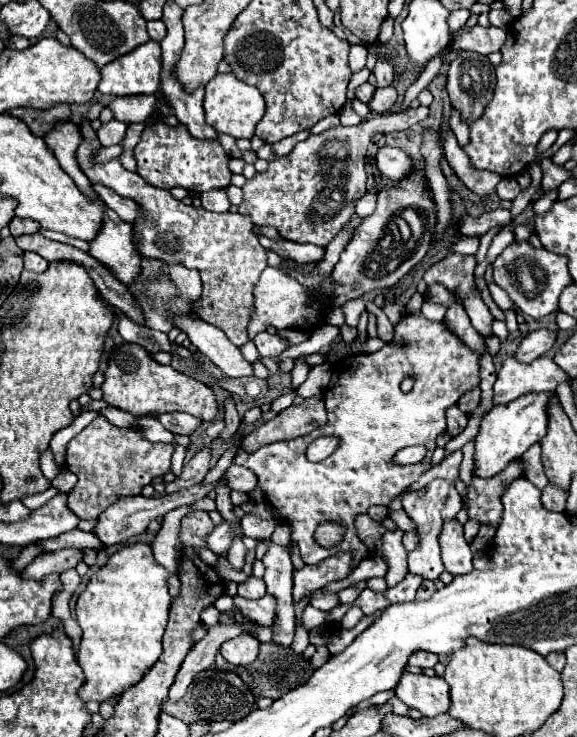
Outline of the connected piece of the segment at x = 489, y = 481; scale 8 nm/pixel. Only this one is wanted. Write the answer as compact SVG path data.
M519 460L511 462L493 478L473 476L473 484L469 486L467 494L469 518L497 526L501 518L501 492L505 492L509 480L515 480L517 476L523 476L523 464Z

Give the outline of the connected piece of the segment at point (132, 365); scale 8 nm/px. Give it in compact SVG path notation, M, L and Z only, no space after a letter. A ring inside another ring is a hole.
M119 344L109 356L105 382L101 384L103 400L109 406L125 410L133 416L157 416L163 412L189 412L205 422L219 414L219 402L209 386L173 370L171 366L157 364L151 354L139 344Z

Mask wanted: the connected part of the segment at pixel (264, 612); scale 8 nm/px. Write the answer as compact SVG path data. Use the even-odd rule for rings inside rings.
M235 596L235 610L239 610L241 616L245 616L249 622L257 624L257 626L269 626L273 622L273 596L263 596L261 600L247 600L243 596Z

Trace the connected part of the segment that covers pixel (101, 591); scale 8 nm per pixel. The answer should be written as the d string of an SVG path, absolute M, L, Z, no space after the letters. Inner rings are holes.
M135 542L117 550L97 572L93 572L75 608L77 622L83 630L83 638L79 644L79 664L87 678L79 692L81 700L105 702L113 694L125 692L125 688L137 684L143 678L143 674L161 656L161 648L163 648L161 638L163 638L167 618L169 618L169 608L171 608L171 596L167 586L169 576L171 572L167 572L161 564L155 562L153 548L149 542Z

